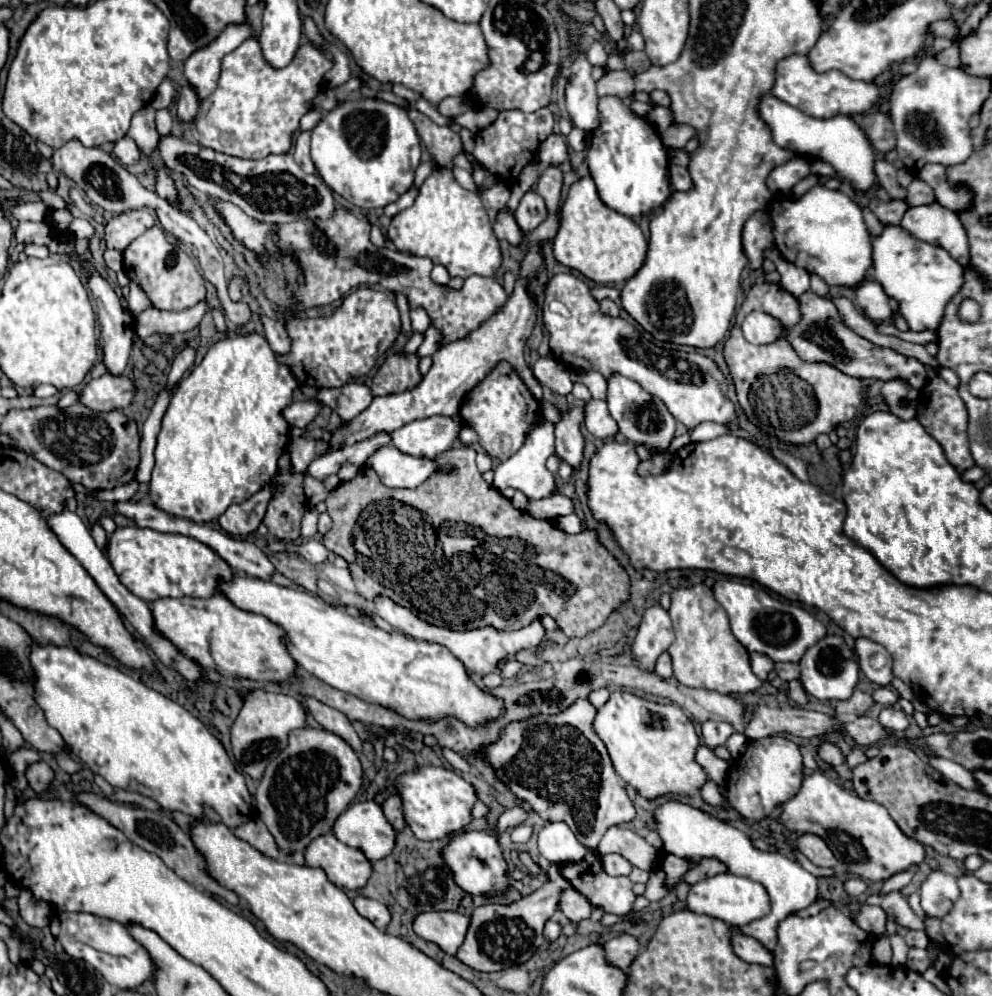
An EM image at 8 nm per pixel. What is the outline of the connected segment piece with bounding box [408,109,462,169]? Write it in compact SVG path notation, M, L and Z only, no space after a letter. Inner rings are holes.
M408 111L410 119L422 139L422 143L426 145L428 153L436 159L436 163L440 167L452 169L454 167L454 157L462 151L462 141L460 135L456 131L450 129L450 125L436 125L432 123L426 115L422 115L420 111Z

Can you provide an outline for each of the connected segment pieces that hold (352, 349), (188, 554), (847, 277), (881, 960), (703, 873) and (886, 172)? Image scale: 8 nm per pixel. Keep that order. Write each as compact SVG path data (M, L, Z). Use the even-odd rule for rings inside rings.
M356 289L350 295L344 297L342 305L330 315L330 317L318 317L318 319L294 319L290 323L286 323L286 333L292 341L290 351L280 355L276 353L278 363L286 365L294 377L308 387L320 389L320 387L342 387L344 383L366 375L378 361L378 357L382 357L396 341L398 333L400 333L400 311L394 303L394 299L390 299L386 293L376 291L376 289Z
M124 527L108 537L108 561L122 585L136 597L152 603L162 597L212 597L222 581L232 581L232 567L208 545L178 533L158 533L152 529Z
M816 185L798 201L788 201L788 199L782 201L778 205L780 211L772 209L774 207L770 203L770 215L774 221L774 243L786 261L806 269L808 273L822 277L830 287L836 285L836 287L856 289L864 281L866 271L872 267L872 235L868 233L866 223L862 219L862 209L848 195L840 191L830 191L824 185Z
M886 935L878 937L874 947L872 947L872 959L878 963L878 965L888 965L890 963L890 943L886 939Z
M700 859L698 867L690 869L690 873L686 873L684 881L694 885L694 883L706 879L706 877L712 877L712 875L718 875L718 873L726 873L726 871L728 871L726 863L722 863L718 859Z
M876 161L876 177L878 185L884 187L892 199L906 199L906 189L902 189L896 181L896 167L892 163Z

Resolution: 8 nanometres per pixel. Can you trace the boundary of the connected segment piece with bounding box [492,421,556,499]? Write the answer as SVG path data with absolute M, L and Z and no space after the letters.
M542 421L542 425L536 425L536 427L530 431L524 447L522 447L516 455L512 455L510 459L502 461L502 463L494 469L494 483L492 483L492 485L494 485L498 491L504 491L506 487L518 489L518 491L522 491L526 497L530 497L530 499L546 499L546 497L550 497L550 495L554 493L554 489L556 489L556 479L554 479L554 475L546 469L546 459L548 459L548 455L552 455L552 453L554 453L554 425L552 425L550 421Z

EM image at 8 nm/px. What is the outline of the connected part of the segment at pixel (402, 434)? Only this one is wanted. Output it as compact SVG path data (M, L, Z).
M434 415L422 421L412 421L392 433L392 443L406 455L434 459L440 453L452 449L460 433L460 423L454 417Z

